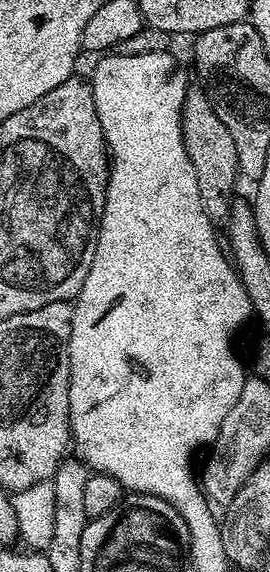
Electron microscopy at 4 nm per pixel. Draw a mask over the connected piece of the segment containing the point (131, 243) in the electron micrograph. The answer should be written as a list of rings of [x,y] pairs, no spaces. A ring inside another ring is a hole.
[[[170,51],[159,53],[141,53],[133,54],[132,57],[119,56],[116,54],[103,54],[98,57],[99,60],[95,64],[95,73],[89,76],[89,83],[93,90],[93,98],[97,106],[97,118],[103,127],[103,138],[107,142],[107,150],[110,156],[109,171],[107,174],[107,197],[105,198],[105,206],[103,207],[103,215],[99,218],[99,237],[95,239],[97,242],[97,250],[93,254],[93,266],[89,266],[89,274],[85,278],[85,282],[81,286],[78,296],[73,301],[73,311],[71,313],[71,337],[69,338],[69,358],[71,359],[71,385],[69,386],[69,414],[71,415],[71,438],[73,448],[77,451],[78,459],[82,460],[87,465],[88,469],[96,472],[104,472],[113,478],[117,478],[117,482],[122,484],[124,489],[134,490],[139,494],[150,494],[152,496],[162,496],[169,498],[171,503],[176,506],[187,506],[192,503],[189,498],[189,487],[184,486],[183,480],[179,476],[183,476],[187,472],[187,463],[191,460],[191,455],[198,450],[199,447],[210,446],[214,444],[221,430],[221,422],[225,422],[225,414],[229,414],[229,410],[233,410],[233,402],[237,402],[237,398],[241,398],[241,386],[245,379],[243,373],[243,364],[239,361],[239,356],[235,353],[235,335],[243,328],[243,323],[247,319],[252,319],[253,309],[251,307],[251,299],[245,290],[245,286],[239,280],[239,273],[235,271],[232,261],[229,259],[228,253],[225,251],[224,245],[215,237],[216,225],[205,214],[203,203],[201,202],[201,194],[197,190],[197,174],[193,170],[193,162],[189,162],[189,154],[185,148],[183,141],[183,103],[187,97],[189,81],[187,81],[187,72],[171,57]],[[161,471],[167,477],[162,480],[161,477],[155,476],[155,472]]]

